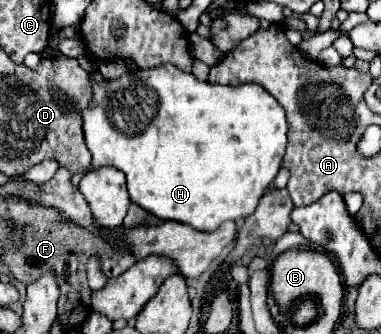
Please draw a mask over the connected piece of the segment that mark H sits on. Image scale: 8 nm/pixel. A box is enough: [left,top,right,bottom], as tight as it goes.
[80,63,288,231]

